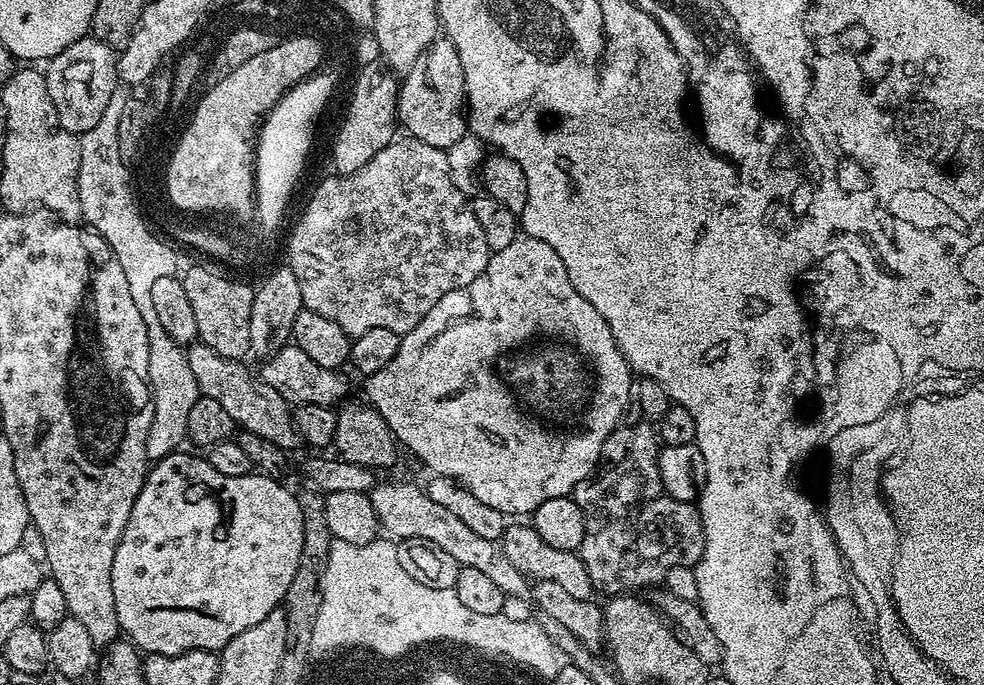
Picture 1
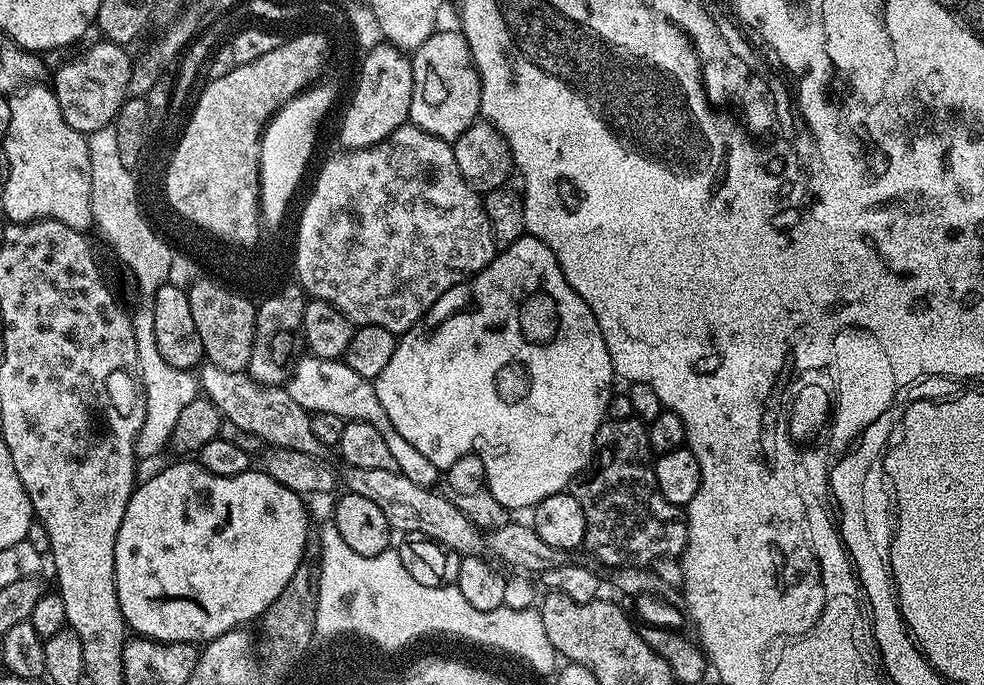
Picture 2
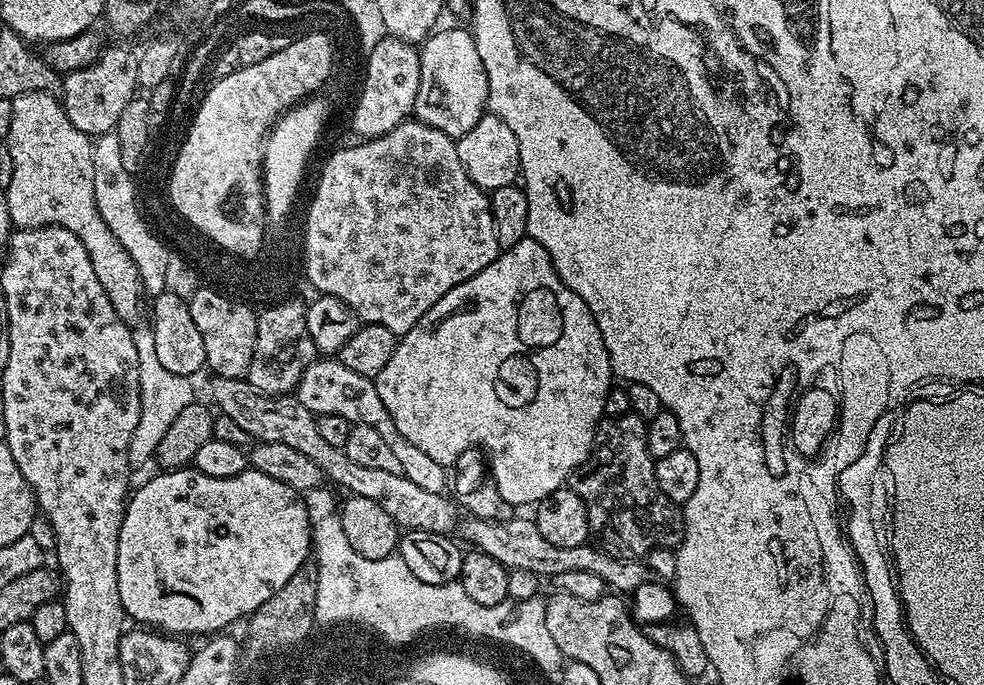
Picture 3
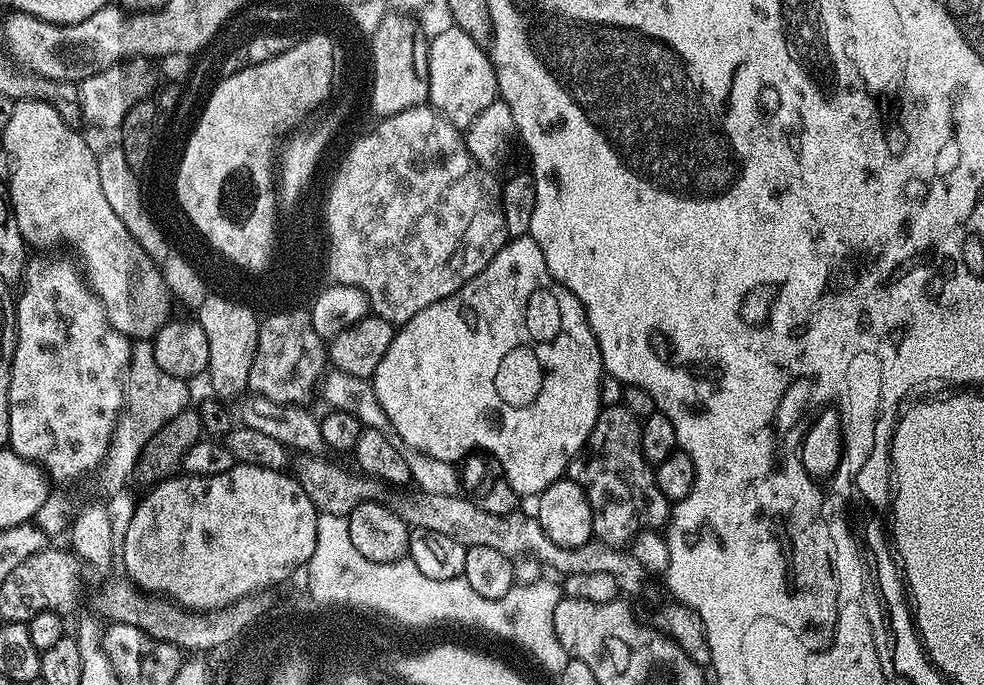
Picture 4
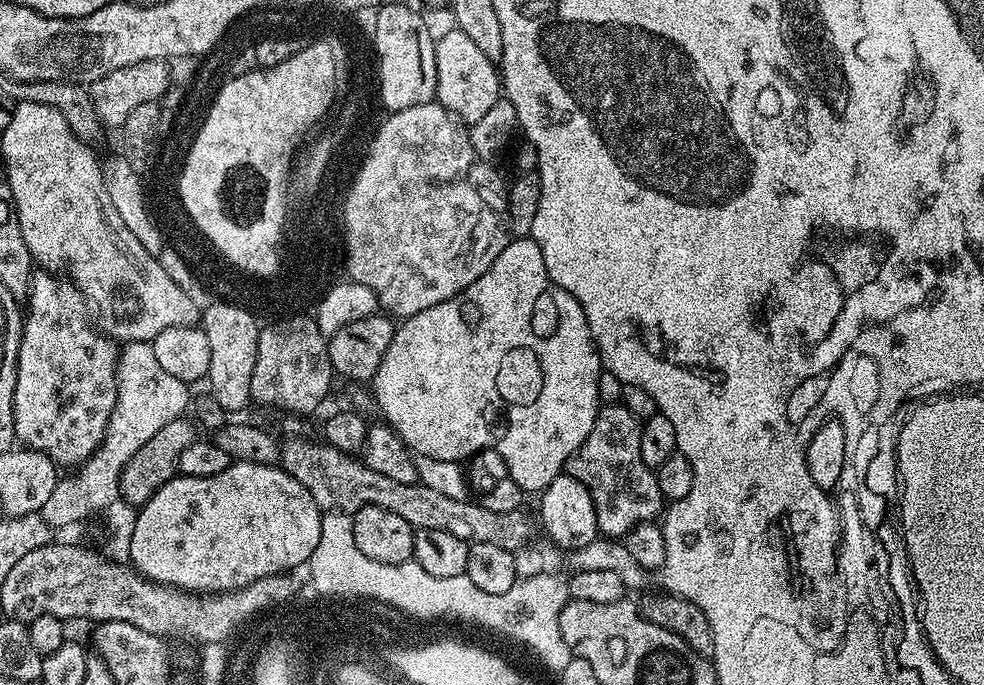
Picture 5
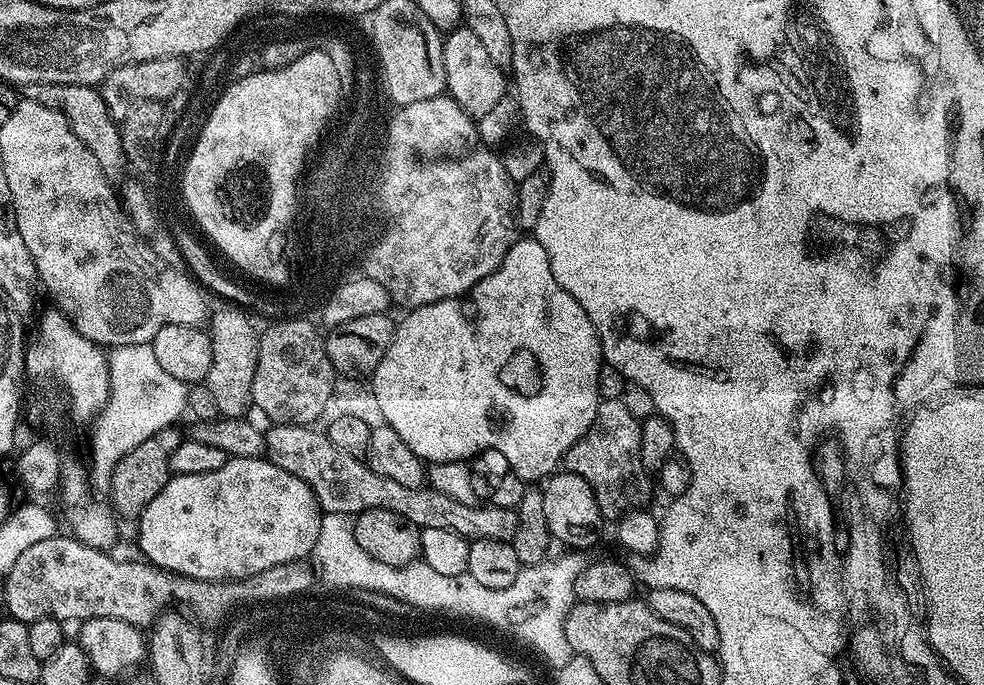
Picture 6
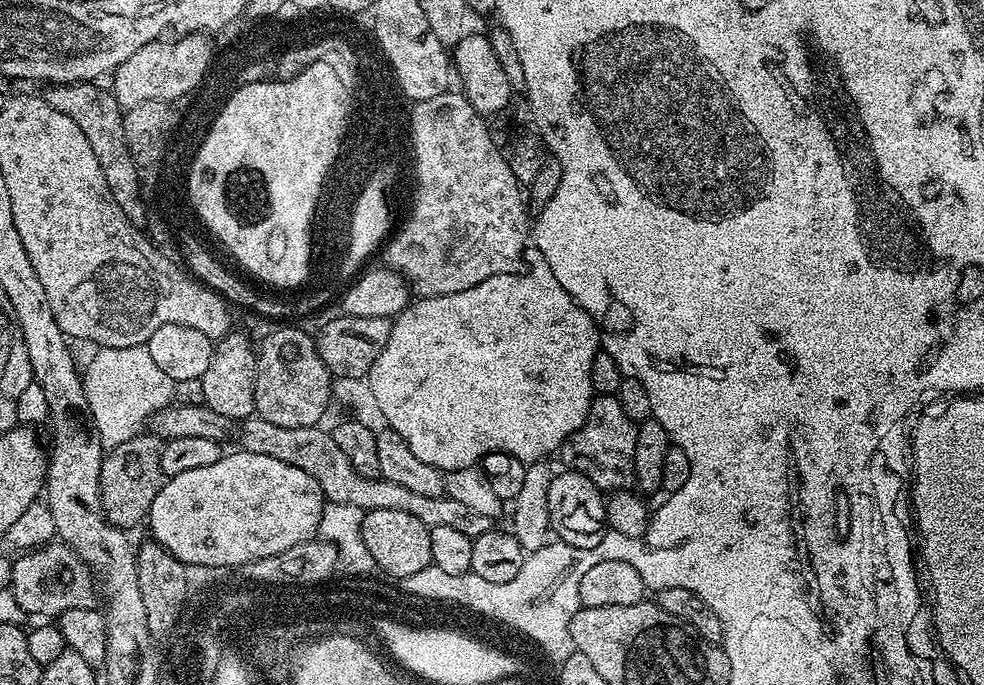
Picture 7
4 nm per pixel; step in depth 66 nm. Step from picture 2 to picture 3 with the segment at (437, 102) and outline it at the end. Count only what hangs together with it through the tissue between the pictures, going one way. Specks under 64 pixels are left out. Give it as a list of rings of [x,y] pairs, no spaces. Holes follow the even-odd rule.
[[[467,27],[442,28],[433,31],[418,48],[420,77],[414,116],[426,126],[442,130],[442,134],[459,138],[473,130],[486,113],[488,79],[471,31]]]

